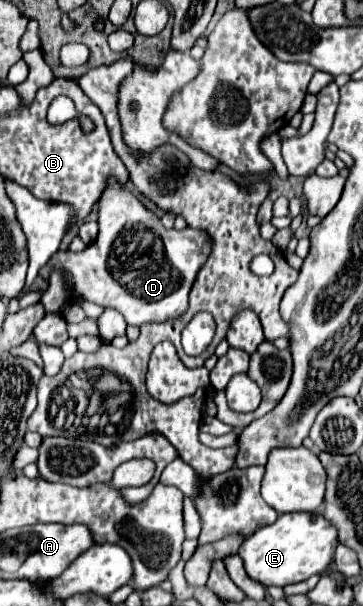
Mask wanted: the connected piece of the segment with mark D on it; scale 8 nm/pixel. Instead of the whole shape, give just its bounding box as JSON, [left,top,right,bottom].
[40,176,212,326]

